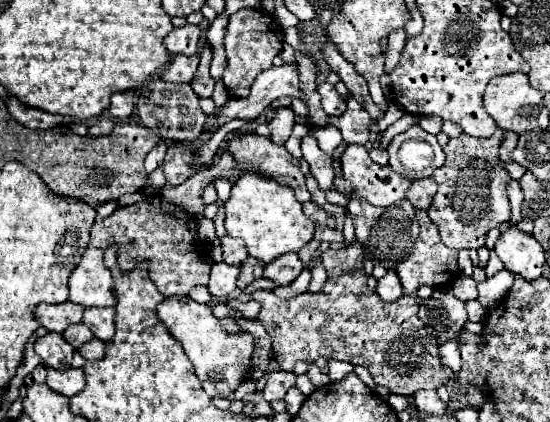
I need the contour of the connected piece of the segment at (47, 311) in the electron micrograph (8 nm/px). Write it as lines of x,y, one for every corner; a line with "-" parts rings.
70,301
60,303
60,305
38,305
36,307
36,319
48,331
64,333
64,329
68,329
68,325
82,321
84,309
86,307
70,303

